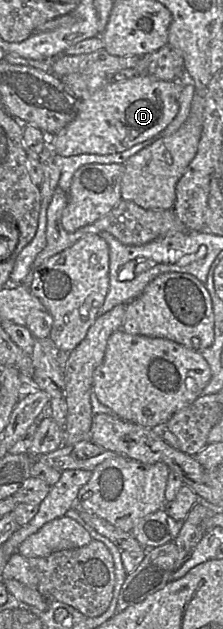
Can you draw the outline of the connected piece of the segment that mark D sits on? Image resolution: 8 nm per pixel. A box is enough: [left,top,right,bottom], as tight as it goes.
[48,76,182,157]

